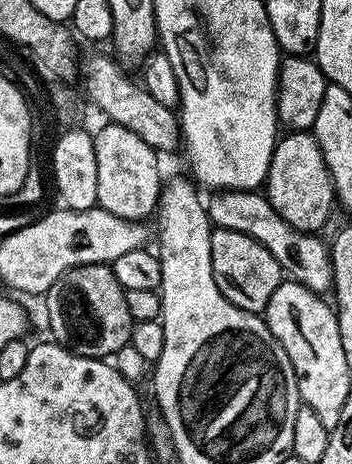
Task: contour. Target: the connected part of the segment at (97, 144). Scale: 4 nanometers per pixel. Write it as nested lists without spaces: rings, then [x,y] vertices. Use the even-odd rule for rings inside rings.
[[[107,122],[105,126],[94,135],[97,206],[121,219],[149,220],[149,215],[151,218],[155,214],[164,186],[164,175],[158,172],[159,156],[136,133],[120,124]]]

